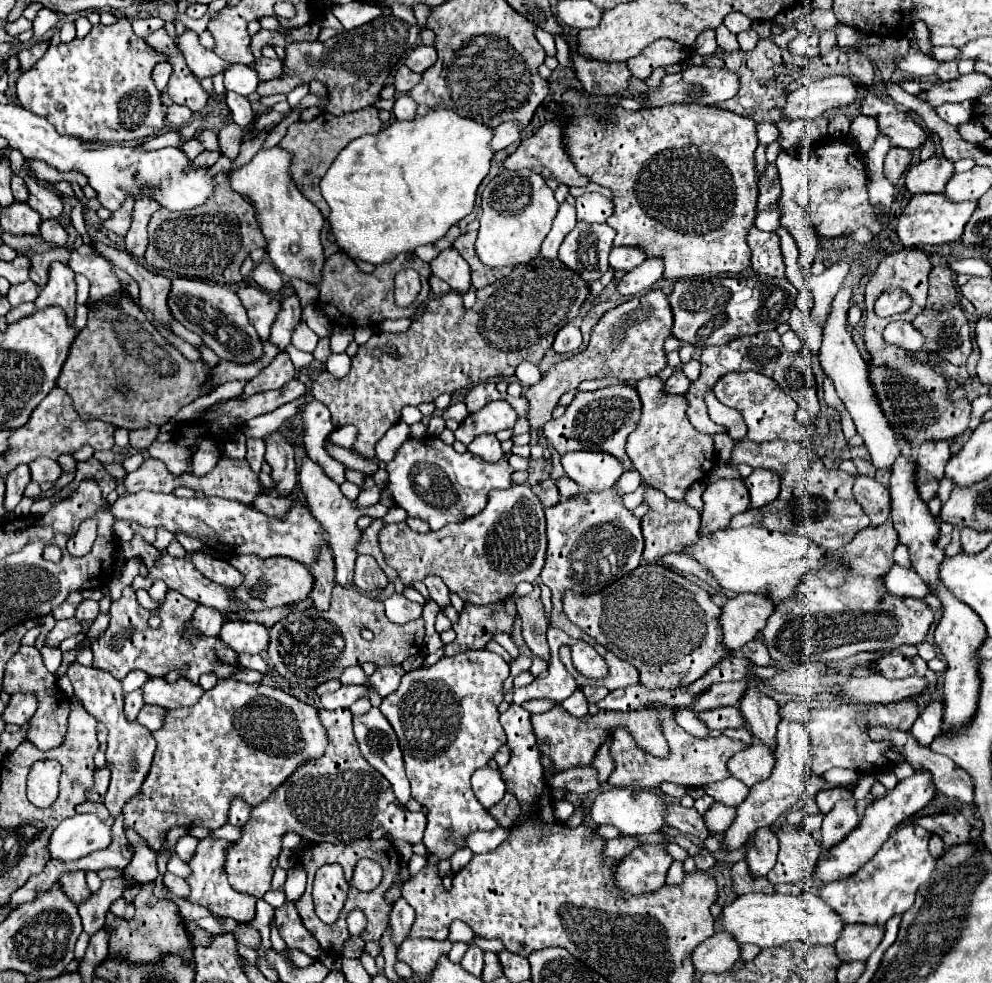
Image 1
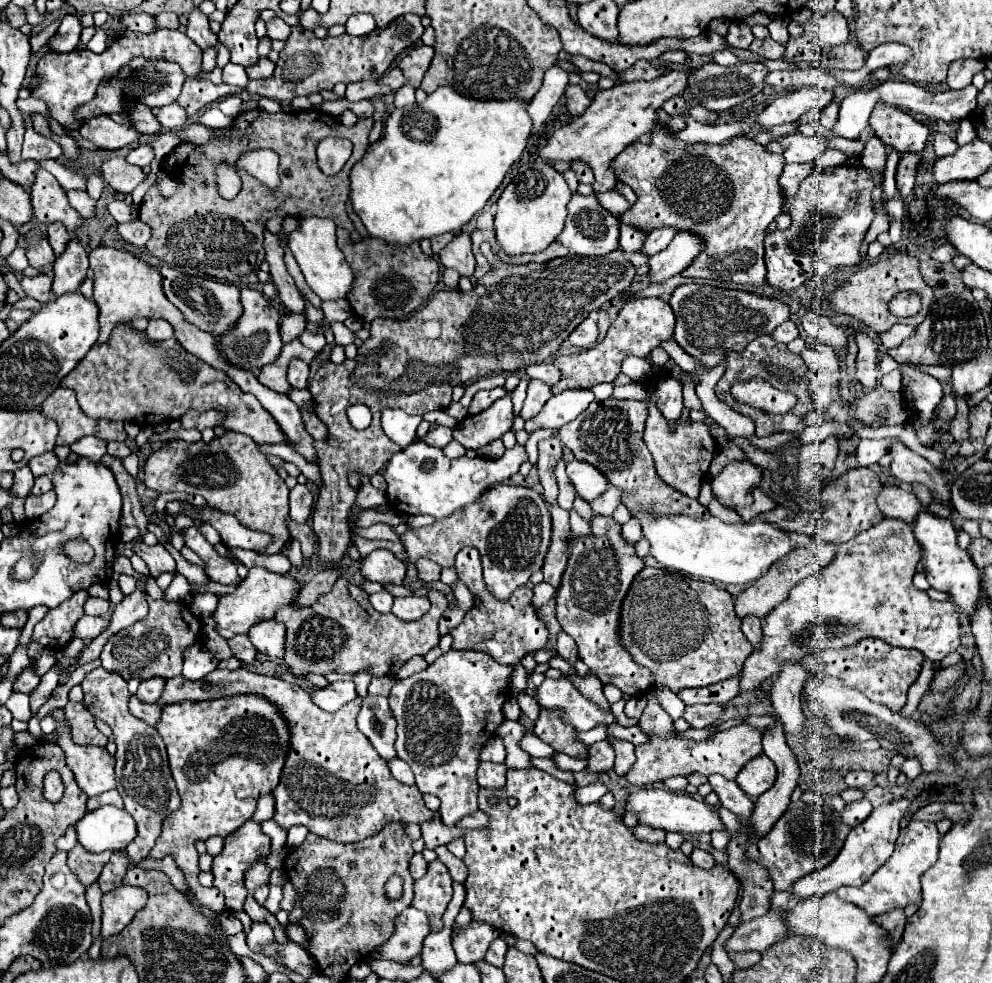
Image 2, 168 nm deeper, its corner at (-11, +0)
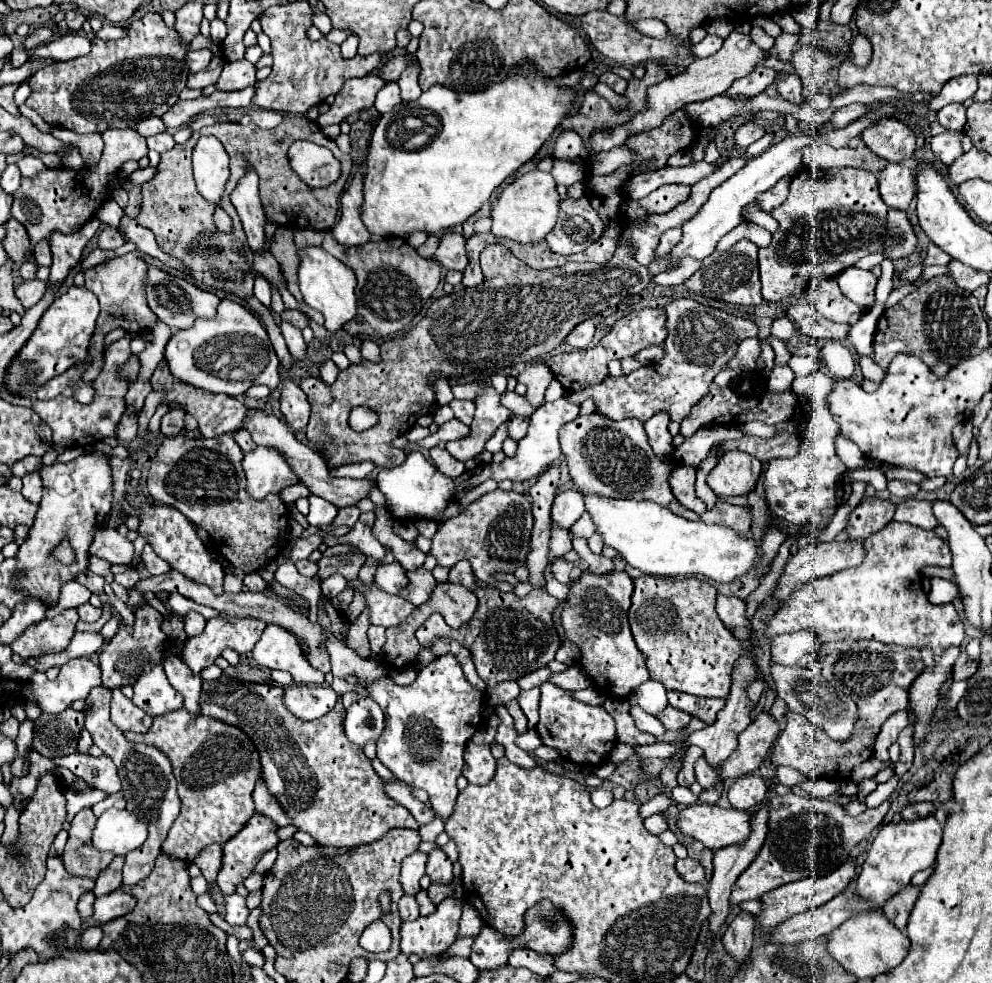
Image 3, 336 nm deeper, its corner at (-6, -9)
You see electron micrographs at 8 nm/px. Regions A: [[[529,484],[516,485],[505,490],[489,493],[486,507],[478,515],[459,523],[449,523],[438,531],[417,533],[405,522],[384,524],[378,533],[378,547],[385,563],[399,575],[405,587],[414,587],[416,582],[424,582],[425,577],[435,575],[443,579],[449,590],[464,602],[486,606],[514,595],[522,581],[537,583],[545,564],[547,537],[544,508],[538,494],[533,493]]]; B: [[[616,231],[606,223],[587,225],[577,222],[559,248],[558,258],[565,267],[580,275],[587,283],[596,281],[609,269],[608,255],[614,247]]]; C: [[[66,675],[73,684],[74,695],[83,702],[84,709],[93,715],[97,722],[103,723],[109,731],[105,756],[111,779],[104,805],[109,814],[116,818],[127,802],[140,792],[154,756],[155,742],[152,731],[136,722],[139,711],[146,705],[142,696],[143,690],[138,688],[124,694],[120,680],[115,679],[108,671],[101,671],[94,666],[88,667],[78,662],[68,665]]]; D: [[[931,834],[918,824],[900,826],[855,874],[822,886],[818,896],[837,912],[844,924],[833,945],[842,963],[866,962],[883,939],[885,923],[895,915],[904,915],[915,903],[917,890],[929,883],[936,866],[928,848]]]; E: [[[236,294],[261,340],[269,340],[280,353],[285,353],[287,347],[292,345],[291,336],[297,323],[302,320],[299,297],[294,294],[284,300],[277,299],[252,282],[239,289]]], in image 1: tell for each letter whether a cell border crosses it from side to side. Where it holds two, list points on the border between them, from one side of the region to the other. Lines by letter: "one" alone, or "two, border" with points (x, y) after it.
A: one
B: one
C: two, border (124, 694), (123, 713), (131, 722), (135, 722)
D: two, border (844, 925), (859, 923), (884, 926)
E: two, border (282, 300), (281, 309), (270, 327), (269, 339)

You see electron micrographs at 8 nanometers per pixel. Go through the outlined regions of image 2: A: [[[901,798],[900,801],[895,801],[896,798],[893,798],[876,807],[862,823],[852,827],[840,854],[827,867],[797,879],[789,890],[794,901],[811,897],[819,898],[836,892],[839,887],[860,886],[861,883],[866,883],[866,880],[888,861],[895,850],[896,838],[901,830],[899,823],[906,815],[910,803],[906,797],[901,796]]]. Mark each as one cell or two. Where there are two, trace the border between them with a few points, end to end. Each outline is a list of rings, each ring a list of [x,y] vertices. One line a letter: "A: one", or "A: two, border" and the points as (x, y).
A: one

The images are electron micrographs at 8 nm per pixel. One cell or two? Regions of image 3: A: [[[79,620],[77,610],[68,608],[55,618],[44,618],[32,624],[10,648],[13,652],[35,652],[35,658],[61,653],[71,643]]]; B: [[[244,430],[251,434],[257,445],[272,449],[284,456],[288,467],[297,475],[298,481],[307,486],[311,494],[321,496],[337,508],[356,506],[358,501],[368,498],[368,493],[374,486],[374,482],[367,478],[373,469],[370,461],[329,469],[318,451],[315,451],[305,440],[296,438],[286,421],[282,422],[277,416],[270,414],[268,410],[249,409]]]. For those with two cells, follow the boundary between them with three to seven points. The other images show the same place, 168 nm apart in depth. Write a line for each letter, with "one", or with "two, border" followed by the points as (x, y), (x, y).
A: one
B: two, border (330, 469), (332, 474), (338, 476), (356, 479), (366, 477)

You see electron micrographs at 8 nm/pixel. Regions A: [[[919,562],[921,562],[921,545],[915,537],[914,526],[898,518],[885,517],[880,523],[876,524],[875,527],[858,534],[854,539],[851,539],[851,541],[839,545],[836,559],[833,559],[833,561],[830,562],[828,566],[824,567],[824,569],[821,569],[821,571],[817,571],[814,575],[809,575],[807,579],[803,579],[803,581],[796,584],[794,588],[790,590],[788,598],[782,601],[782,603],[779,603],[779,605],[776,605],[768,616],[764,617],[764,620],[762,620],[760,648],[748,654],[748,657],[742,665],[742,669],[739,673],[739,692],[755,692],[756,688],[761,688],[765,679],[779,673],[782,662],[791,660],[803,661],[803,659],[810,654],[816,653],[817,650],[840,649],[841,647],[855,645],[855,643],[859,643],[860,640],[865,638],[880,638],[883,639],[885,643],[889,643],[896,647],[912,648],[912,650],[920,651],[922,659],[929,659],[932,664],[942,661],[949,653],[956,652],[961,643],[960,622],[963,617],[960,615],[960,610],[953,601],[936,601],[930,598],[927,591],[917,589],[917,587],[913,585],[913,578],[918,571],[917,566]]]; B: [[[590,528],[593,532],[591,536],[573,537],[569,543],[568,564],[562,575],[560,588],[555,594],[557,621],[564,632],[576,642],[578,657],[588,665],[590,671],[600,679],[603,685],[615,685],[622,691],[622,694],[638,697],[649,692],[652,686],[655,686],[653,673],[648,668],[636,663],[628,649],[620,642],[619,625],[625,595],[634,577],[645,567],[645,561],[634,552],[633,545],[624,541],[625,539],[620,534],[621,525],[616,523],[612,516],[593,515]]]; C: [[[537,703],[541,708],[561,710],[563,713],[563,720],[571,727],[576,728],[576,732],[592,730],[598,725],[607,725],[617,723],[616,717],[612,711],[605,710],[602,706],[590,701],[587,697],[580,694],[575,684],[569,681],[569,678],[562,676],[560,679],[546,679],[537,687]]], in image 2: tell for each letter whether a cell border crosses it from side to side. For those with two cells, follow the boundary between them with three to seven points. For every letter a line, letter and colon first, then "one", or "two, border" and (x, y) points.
A: one
B: one
C: one

